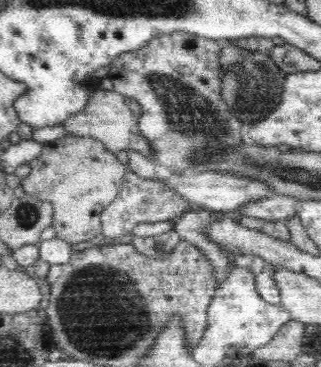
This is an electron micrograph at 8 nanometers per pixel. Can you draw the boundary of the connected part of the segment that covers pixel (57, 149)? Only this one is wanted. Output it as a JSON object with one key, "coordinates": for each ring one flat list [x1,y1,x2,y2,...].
{"coordinates":[[63,136,46,142,42,153,29,162,31,172,21,180,24,193,53,205,55,237,74,244,100,235,101,211,122,187,126,166,97,139]]}

